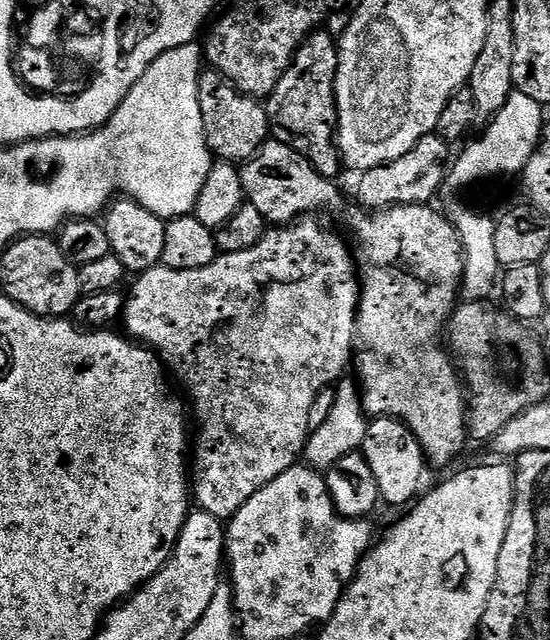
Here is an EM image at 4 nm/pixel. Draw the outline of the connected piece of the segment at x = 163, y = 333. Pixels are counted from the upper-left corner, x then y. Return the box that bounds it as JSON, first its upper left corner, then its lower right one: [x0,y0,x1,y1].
[123,218,361,522]

